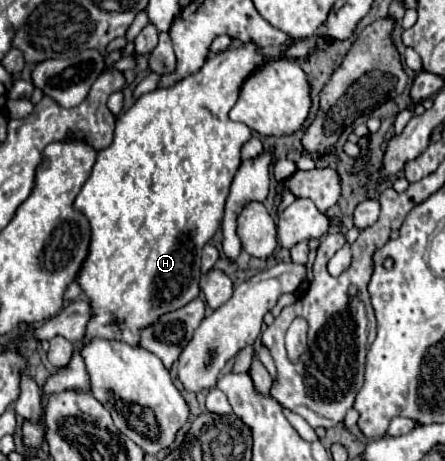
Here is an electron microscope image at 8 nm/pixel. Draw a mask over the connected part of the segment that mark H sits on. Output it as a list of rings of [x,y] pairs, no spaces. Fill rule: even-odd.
[[[248,42],[244,46],[238,46],[238,48],[218,52],[218,54],[214,54],[214,56],[210,56],[206,60],[206,64],[204,64],[204,68],[200,72],[176,82],[170,88],[158,88],[154,92],[148,92],[148,94],[140,96],[134,102],[134,106],[116,120],[116,130],[114,130],[112,144],[106,150],[98,152],[92,174],[90,174],[90,178],[86,180],[86,184],[82,186],[80,194],[74,200],[74,208],[78,212],[86,214],[86,218],[90,220],[90,250],[88,250],[88,256],[84,258],[84,262],[82,262],[82,266],[80,266],[78,274],[76,274],[78,286],[82,288],[82,292],[90,300],[90,322],[86,326],[86,334],[82,338],[82,344],[90,342],[92,338],[106,338],[106,340],[114,338],[114,340],[122,340],[122,342],[126,342],[130,346],[140,346],[140,330],[142,328],[152,326],[162,314],[186,306],[190,300],[194,300],[200,294],[200,288],[198,288],[200,252],[202,252],[204,244],[220,228],[220,222],[222,222],[222,216],[224,216],[224,204],[226,204],[226,198],[228,198],[228,190],[230,190],[232,178],[234,178],[234,174],[236,174],[236,170],[240,166],[240,148],[250,138],[250,128],[246,124],[232,122],[228,118],[228,110],[238,100],[238,92],[240,92],[242,82],[262,62],[264,62],[264,54],[258,52],[258,48],[252,42]]]

